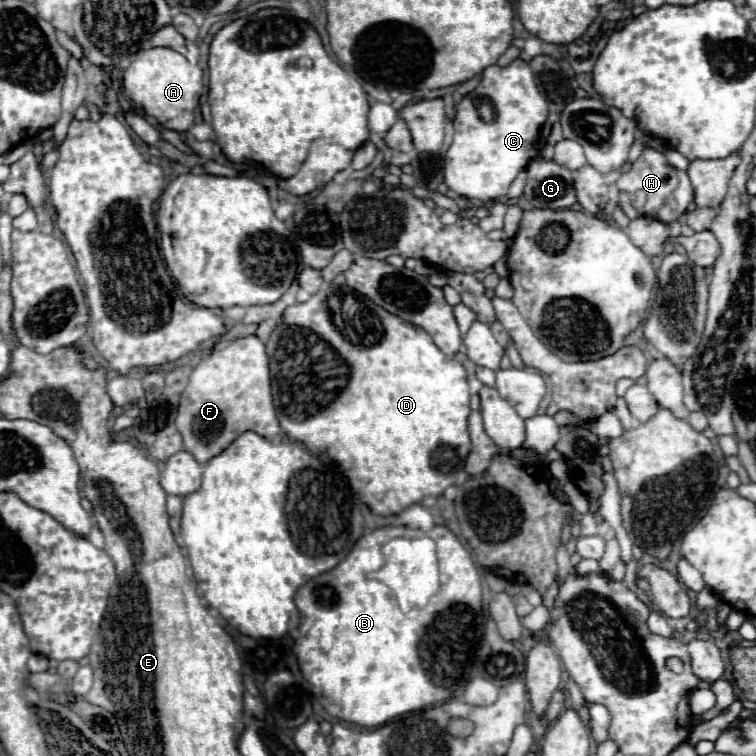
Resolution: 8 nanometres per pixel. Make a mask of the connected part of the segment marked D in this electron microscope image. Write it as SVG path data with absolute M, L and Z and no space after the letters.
M330 287L330 289L320 289L316 295L312 295L306 303L296 303L290 305L282 313L280 325L272 331L268 343L266 343L266 353L270 361L270 377L272 377L272 399L276 407L276 417L280 421L280 427L284 433L294 439L304 443L310 451L320 451L326 453L330 459L338 461L342 467L354 469L358 479L364 481L366 493L360 495L360 499L370 507L372 513L376 515L398 515L410 505L422 503L428 497L438 497L442 491L450 485L456 483L458 475L464 471L464 461L470 453L470 435L468 435L468 425L466 419L470 415L470 387L466 379L466 369L454 361L452 357L444 355L434 343L432 337L420 329L414 327L400 317L388 313L384 307L372 303L366 295L356 293L350 287Z

